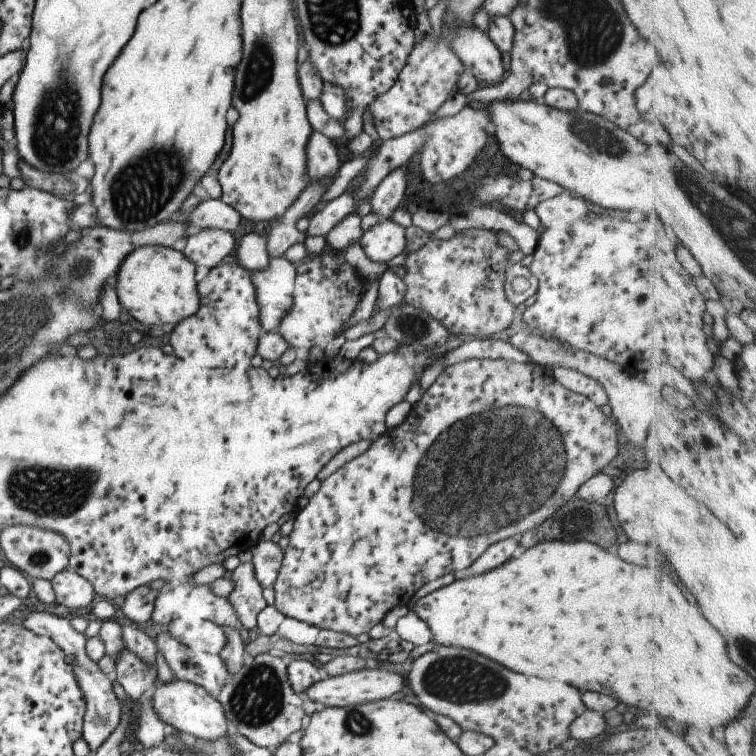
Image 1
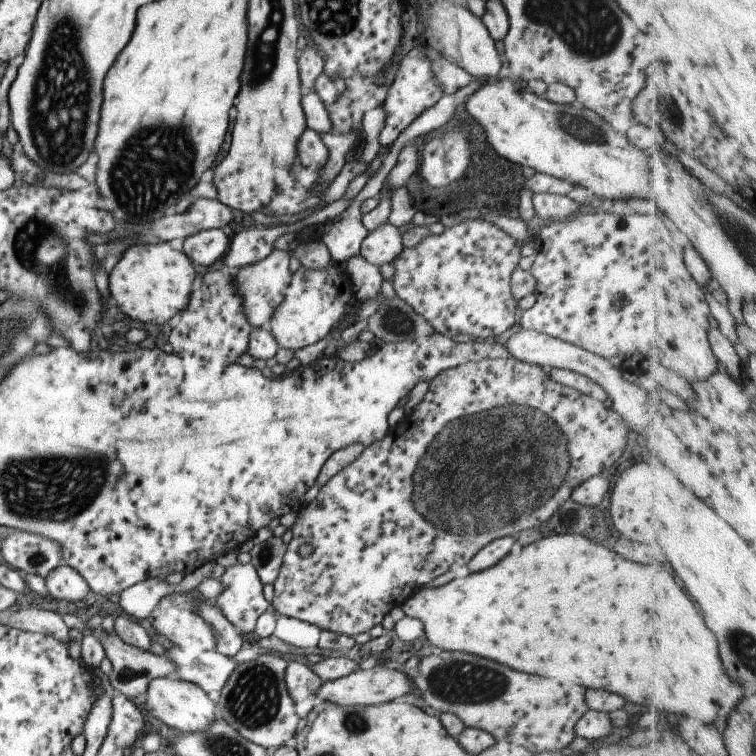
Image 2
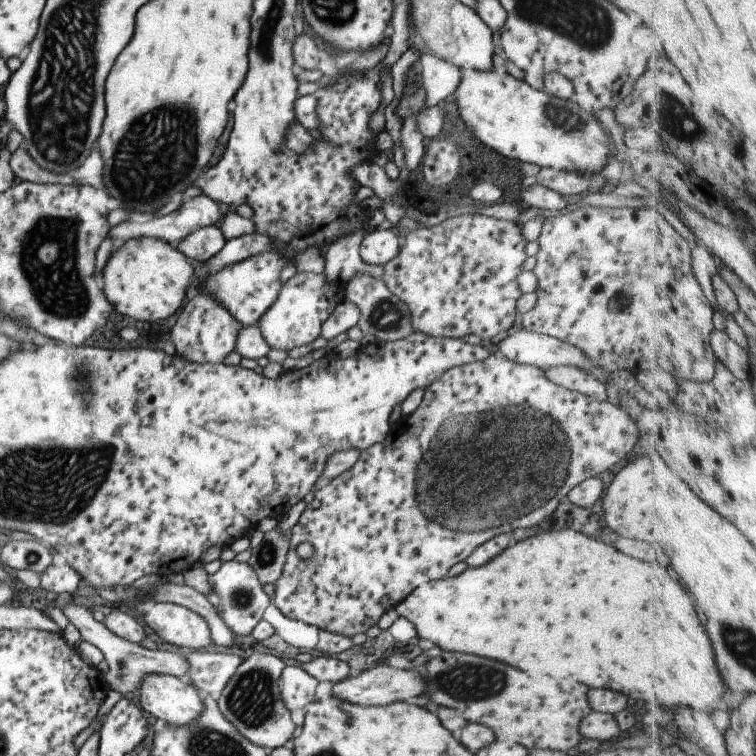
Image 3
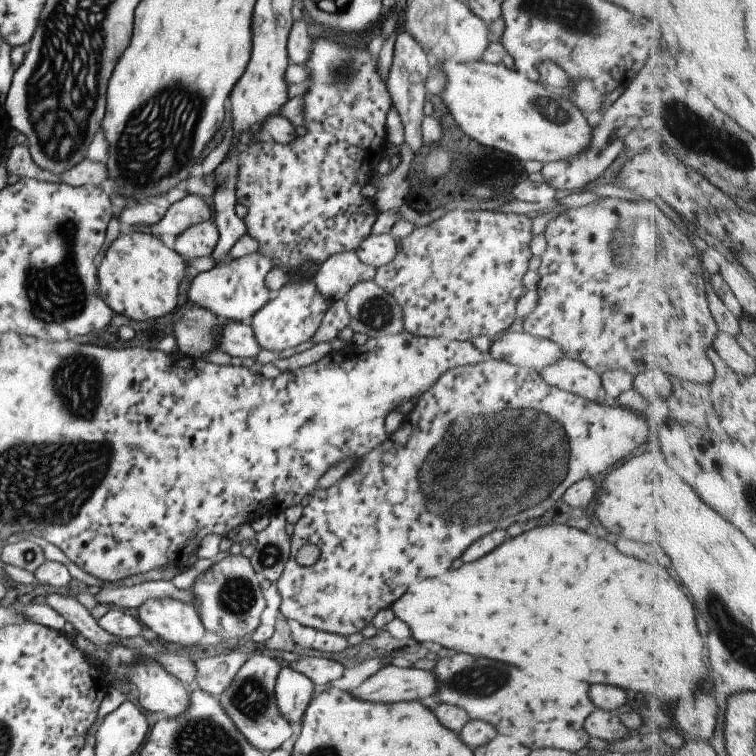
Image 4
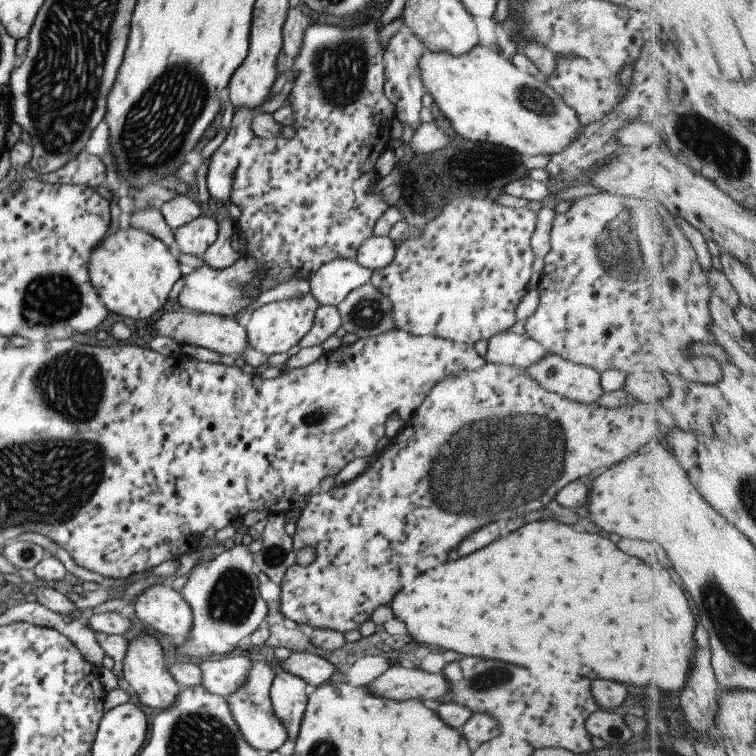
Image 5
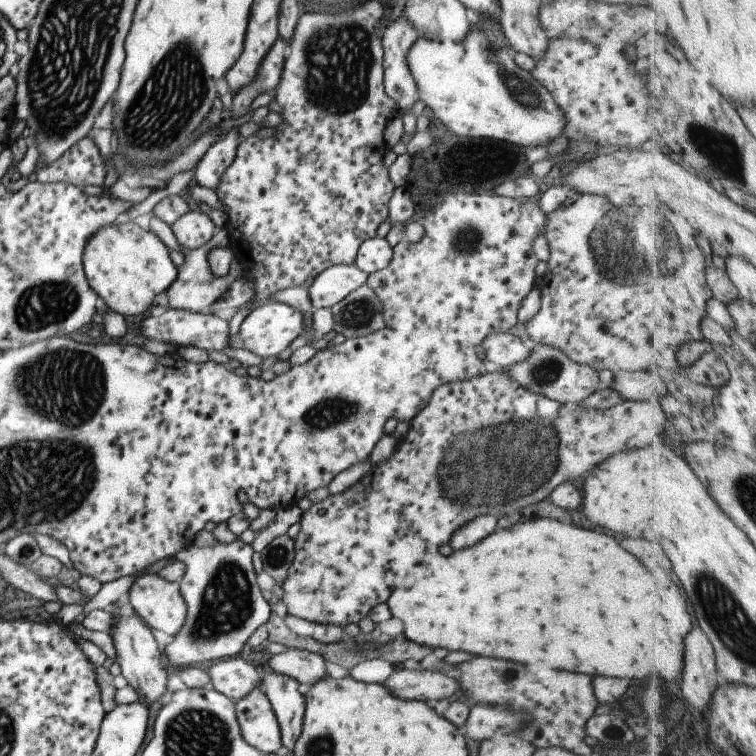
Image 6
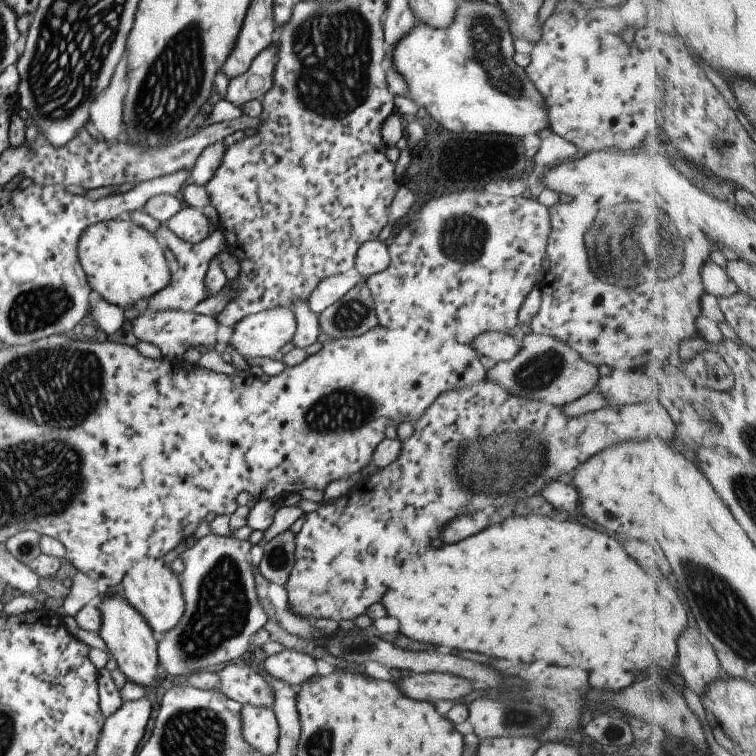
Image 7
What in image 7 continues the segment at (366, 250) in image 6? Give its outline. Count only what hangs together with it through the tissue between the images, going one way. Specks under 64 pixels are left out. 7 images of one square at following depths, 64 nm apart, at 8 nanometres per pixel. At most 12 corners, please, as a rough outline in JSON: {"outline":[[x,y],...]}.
{"outline":[[376,239],[359,246],[354,269],[363,280],[385,270],[389,253]]}

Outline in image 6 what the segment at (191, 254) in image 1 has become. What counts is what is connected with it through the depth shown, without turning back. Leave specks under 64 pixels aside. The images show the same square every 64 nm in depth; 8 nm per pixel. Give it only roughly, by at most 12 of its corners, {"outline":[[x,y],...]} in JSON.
{"outline":[[201,211],[181,214],[169,228],[179,246],[209,242],[215,226]]}

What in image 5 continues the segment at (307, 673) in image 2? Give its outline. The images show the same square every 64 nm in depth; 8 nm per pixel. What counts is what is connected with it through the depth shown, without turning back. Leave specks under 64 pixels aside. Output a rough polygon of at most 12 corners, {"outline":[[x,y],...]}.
{"outline":[[279,670],[269,686],[277,720],[295,740],[307,684]]}

